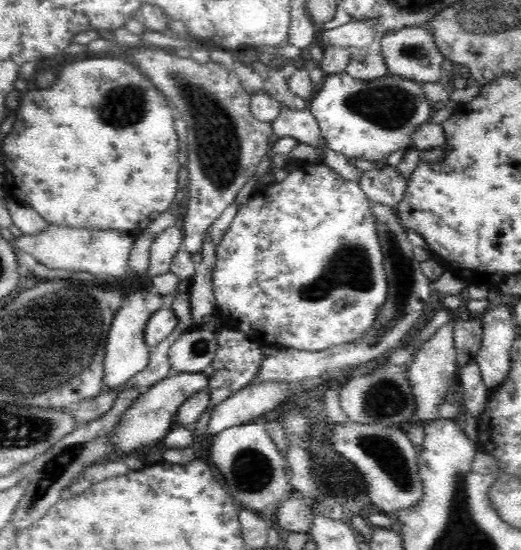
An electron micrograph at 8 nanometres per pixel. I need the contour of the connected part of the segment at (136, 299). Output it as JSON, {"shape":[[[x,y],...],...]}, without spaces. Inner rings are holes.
{"shape":[[[151,289],[133,291],[126,295],[123,304],[115,312],[107,338],[104,360],[105,378],[103,379],[109,389],[125,384],[130,378],[145,370],[148,365],[151,349],[145,342],[145,328],[149,318],[163,306],[163,298],[163,295]]]}

